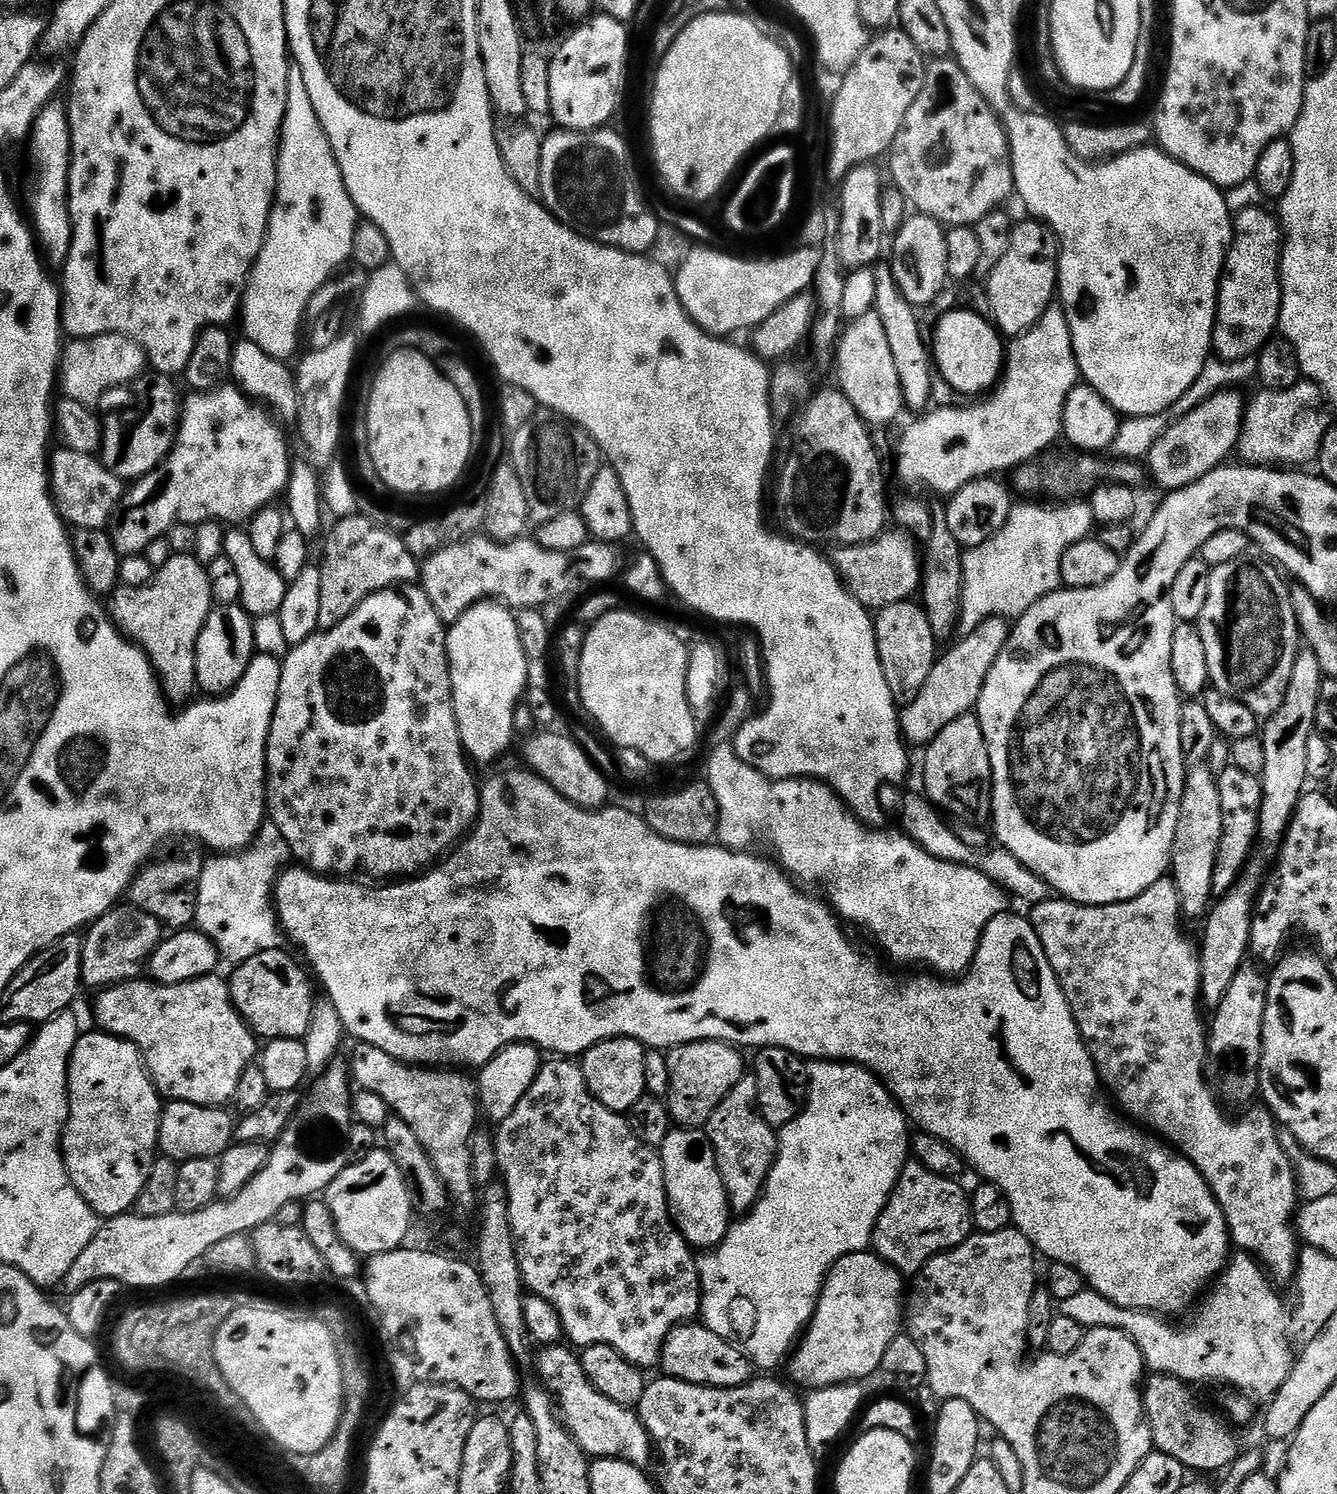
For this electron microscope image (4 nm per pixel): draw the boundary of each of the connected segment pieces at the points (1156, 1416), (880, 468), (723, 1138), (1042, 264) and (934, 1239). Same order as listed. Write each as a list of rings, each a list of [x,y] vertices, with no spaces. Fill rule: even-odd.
[[[1152,1374],[1145,1379],[1142,1385],[1144,1394],[1144,1413],[1148,1419],[1148,1425],[1152,1431],[1152,1443],[1155,1451],[1166,1454],[1170,1458],[1178,1458],[1186,1470],[1194,1471],[1196,1474],[1208,1474],[1204,1472],[1223,1473],[1229,1469],[1242,1451],[1242,1445],[1236,1441],[1233,1425],[1219,1411],[1211,1412],[1206,1405],[1200,1404],[1200,1400],[1195,1396],[1193,1389],[1185,1384],[1183,1380],[1173,1376],[1162,1376]]]
[[[839,387],[813,391],[803,401],[795,417],[796,429],[792,432],[792,453],[784,460],[780,468],[780,477],[776,480],[776,508],[780,511],[780,520],[785,524],[787,535],[812,546],[843,546],[846,544],[868,544],[879,540],[890,524],[890,501],[884,489],[884,464],[876,453],[876,444],[872,441],[869,425],[850,406]]]
[[[744,1075],[732,1093],[716,1107],[714,1114],[710,1114],[706,1125],[708,1141],[714,1146],[718,1170],[726,1186],[728,1206],[736,1214],[751,1212],[761,1200],[764,1183],[776,1161],[778,1132],[762,1118],[757,1098],[755,1075]]]
[[[1035,218],[1027,219],[1021,224],[1019,221],[1013,227],[1010,234],[1010,246],[1006,250],[1006,254],[1002,254],[1002,262],[998,262],[998,266],[994,266],[994,270],[986,277],[986,291],[992,312],[990,319],[997,329],[1008,338],[1015,338],[1030,331],[1038,322],[1038,318],[1042,318],[1042,314],[1046,314],[1046,310],[1053,307],[1054,297],[1058,292],[1060,257],[1056,233],[1047,224]]]
[[[909,1162],[905,1164],[894,1190],[890,1194],[888,1204],[876,1223],[872,1235],[871,1251],[880,1259],[885,1260],[891,1268],[896,1269],[905,1278],[915,1277],[935,1256],[940,1256],[952,1248],[957,1248],[963,1240],[973,1235],[972,1202],[969,1193],[964,1192],[960,1180],[942,1178],[938,1174],[930,1174],[926,1166]]]

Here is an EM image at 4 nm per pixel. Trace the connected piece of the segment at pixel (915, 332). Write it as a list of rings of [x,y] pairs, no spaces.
[[[891,267],[879,268],[871,273],[877,291],[874,311],[878,314],[878,318],[882,318],[886,339],[890,341],[890,354],[894,358],[894,366],[902,382],[904,407],[909,413],[912,411],[916,412],[912,414],[920,414],[932,404],[931,376],[934,373],[934,360],[930,355],[930,344],[922,338],[917,309],[906,302],[902,290],[898,290],[898,282],[894,282]]]

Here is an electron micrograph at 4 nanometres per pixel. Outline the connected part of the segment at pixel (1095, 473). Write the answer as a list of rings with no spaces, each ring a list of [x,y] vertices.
[[[1048,454],[1039,462],[1029,462],[1015,469],[1016,476],[1015,491],[1021,492],[1024,498],[1040,498],[1044,491],[1053,492],[1056,498],[1076,498],[1079,492],[1091,493],[1092,489],[1099,484],[1125,484],[1131,488],[1139,489],[1140,483],[1146,480],[1146,468],[1143,463],[1126,460],[1123,458],[1112,458],[1112,461],[1104,460],[1100,454],[1077,455],[1076,464],[1072,460],[1059,460],[1058,457]]]

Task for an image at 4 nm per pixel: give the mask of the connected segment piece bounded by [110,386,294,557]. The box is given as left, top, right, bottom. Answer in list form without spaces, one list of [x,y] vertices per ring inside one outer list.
[[[236,386],[185,395],[175,446],[153,472],[135,481],[125,491],[120,507],[110,521],[110,535],[121,557],[143,554],[154,538],[167,536],[176,524],[219,521],[225,526],[240,526],[251,521],[262,509],[275,505],[276,499],[279,496],[281,499],[288,491],[294,463],[294,456],[288,453],[288,440],[279,426],[277,417],[267,407],[257,406]]]

